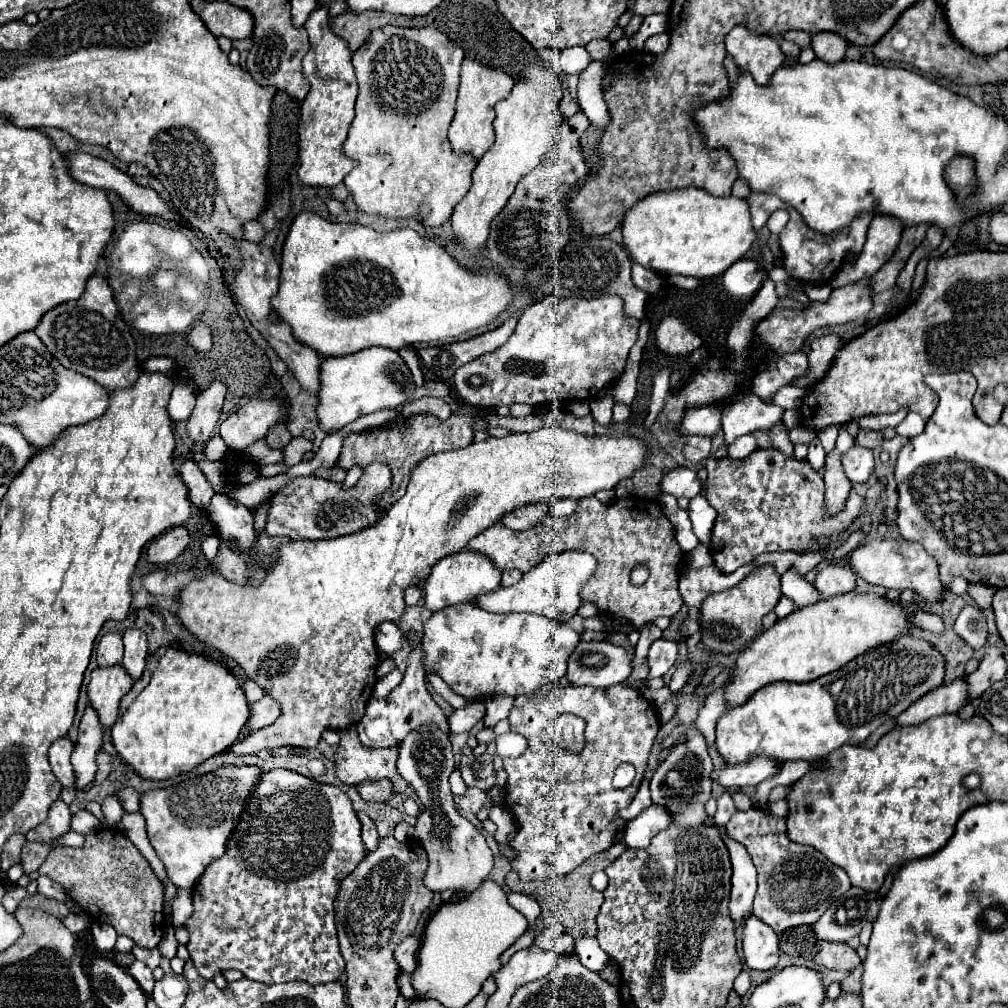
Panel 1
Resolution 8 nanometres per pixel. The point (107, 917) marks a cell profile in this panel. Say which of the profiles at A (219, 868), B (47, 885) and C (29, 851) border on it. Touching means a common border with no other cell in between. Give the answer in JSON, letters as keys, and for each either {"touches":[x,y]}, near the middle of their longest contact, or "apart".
{"A":"apart","B":{"touches":[56,881]},"C":{"touches":[46,857]}}

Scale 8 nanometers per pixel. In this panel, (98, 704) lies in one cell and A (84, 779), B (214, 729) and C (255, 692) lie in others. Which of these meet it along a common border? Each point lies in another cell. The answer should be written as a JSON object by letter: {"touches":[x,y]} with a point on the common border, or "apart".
{"A":{"touches":[97,715]},"B":{"touches":[119,704]},"C":"apart"}

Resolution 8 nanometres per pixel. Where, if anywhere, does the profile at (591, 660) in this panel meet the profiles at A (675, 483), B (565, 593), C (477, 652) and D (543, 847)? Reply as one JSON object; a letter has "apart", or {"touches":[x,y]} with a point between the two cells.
{"A":"apart","B":"apart","C":{"touches":[569,657]},"D":{"touches":[591,685]}}

